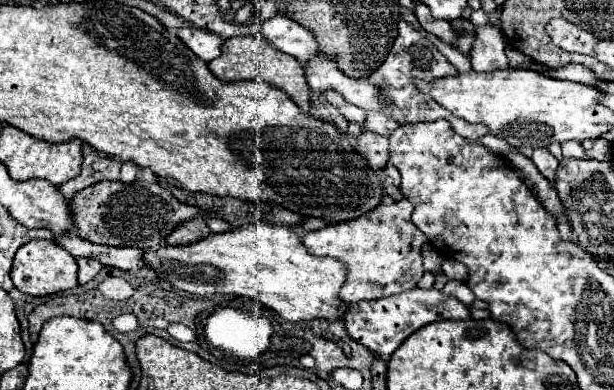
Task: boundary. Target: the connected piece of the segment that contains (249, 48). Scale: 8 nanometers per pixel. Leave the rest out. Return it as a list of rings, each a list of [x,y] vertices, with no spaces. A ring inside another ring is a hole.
[[[232,36],[222,44],[222,56],[208,62],[208,68],[216,74],[220,80],[252,80],[252,78],[264,78],[272,86],[282,88],[304,112],[310,110],[310,86],[306,82],[306,74],[298,60],[294,56],[288,56],[274,46],[270,46],[268,40],[256,38],[256,36]]]

